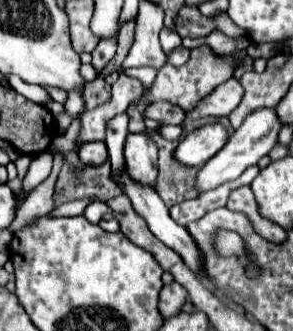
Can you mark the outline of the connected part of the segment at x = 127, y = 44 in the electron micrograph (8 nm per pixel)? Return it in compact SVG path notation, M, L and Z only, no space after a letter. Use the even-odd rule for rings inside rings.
M131 20L129 24L123 24L123 26L121 26L117 54L115 54L115 58L113 58L113 60L103 68L101 78L103 78L103 76L107 76L107 74L111 74L113 70L119 70L119 68L121 68L121 64L123 64L123 60L125 60L125 56L127 56L129 48L131 48L131 44L133 44L133 34L135 34L135 22L133 22L133 20Z

